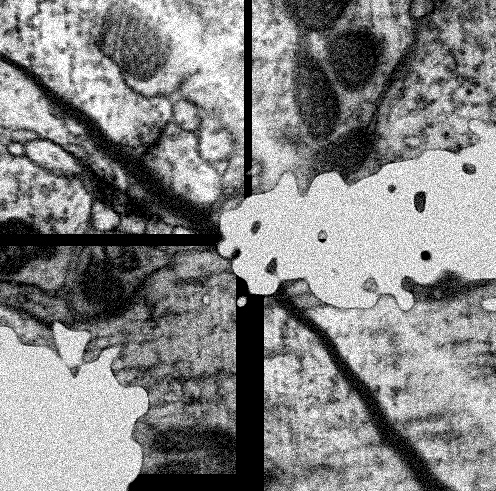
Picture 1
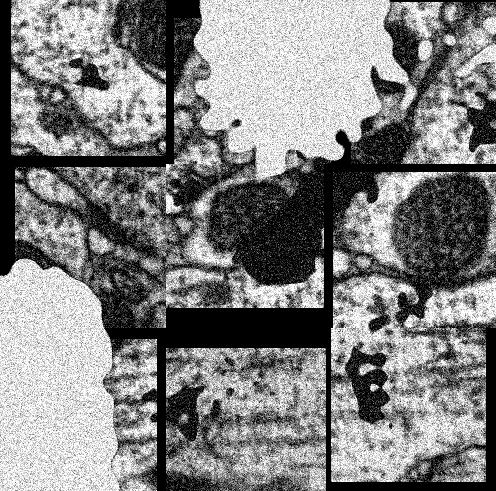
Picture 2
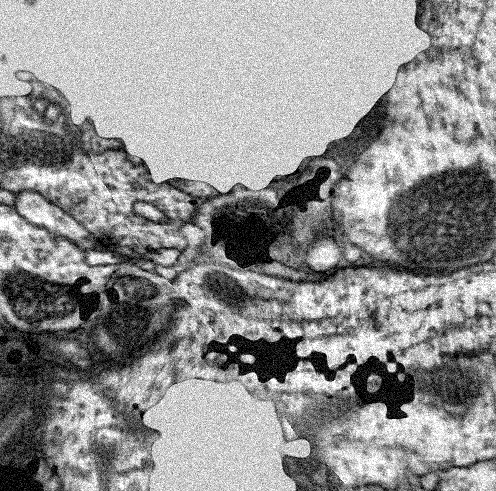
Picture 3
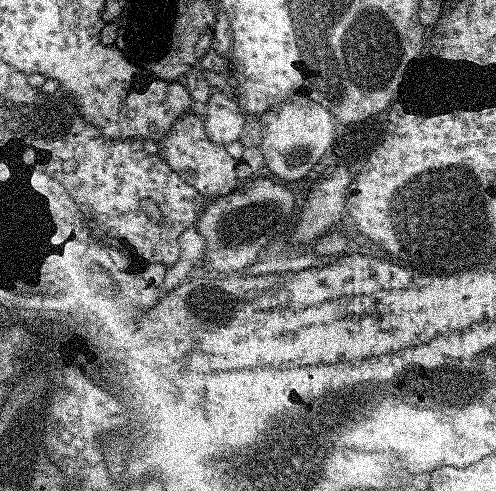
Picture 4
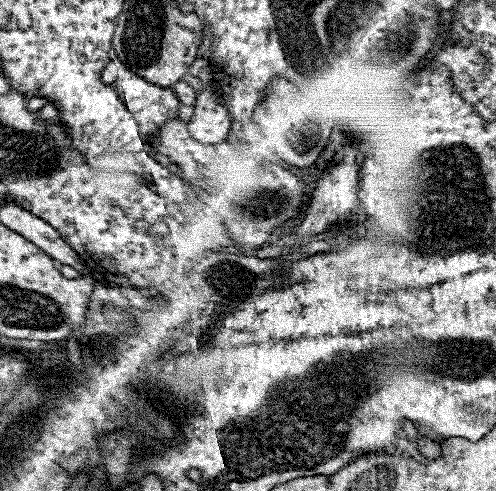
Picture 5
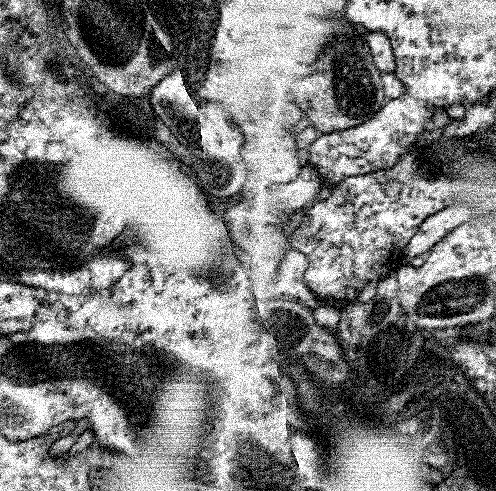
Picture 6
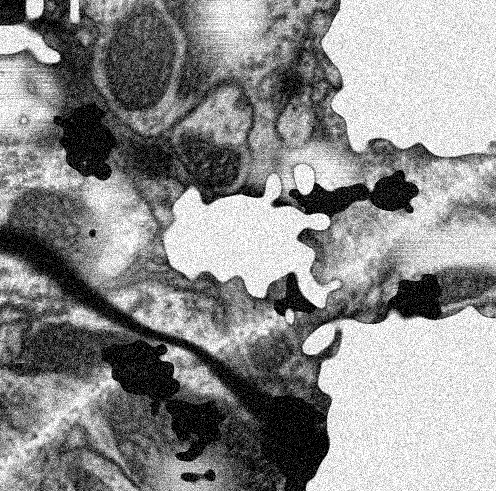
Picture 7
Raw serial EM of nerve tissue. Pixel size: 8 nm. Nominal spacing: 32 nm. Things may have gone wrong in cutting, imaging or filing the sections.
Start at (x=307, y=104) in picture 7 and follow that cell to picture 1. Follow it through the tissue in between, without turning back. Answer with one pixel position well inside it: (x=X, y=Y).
(x=213, y=145)

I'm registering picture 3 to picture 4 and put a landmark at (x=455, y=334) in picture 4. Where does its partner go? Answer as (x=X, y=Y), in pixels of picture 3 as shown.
(x=449, y=330)

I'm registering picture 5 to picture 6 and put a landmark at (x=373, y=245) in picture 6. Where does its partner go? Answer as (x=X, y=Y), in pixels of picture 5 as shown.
(x=117, y=252)

